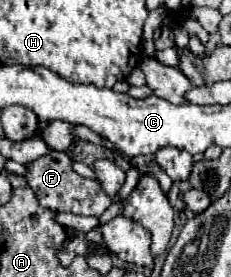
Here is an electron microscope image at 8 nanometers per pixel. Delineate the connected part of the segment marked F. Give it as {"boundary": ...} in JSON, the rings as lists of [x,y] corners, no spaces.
{"boundary":[[[50,151],[40,159],[26,165],[26,181],[30,189],[36,193],[42,207],[62,213],[76,213],[76,215],[94,215],[100,217],[110,205],[112,197],[108,197],[96,179],[84,179],[72,169],[72,159],[64,151]]]}

